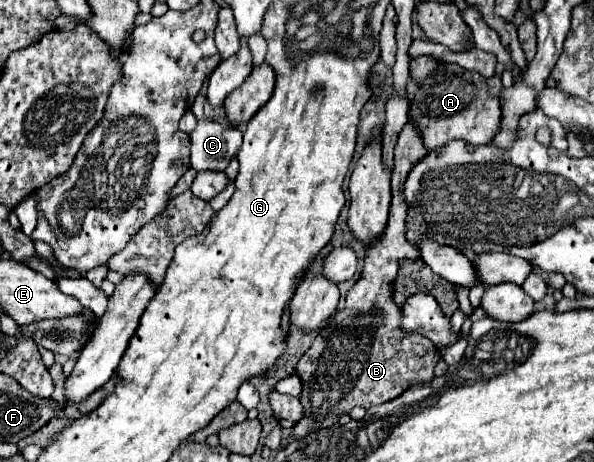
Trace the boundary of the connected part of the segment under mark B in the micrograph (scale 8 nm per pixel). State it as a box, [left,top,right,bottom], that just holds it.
[292,120,440,438]

